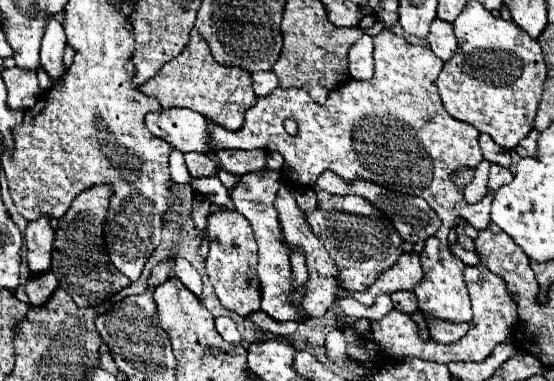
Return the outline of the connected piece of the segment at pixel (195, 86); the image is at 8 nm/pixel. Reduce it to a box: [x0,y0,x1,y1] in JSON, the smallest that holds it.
[141,28,257,130]

